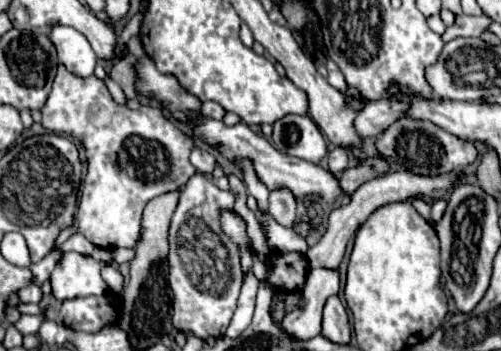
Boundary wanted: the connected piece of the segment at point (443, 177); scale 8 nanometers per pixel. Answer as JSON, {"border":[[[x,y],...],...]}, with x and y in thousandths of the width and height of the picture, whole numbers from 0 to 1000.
{"border":[[[792,484],[780,496],[768,496],[760,507],[737,513],[733,524],[717,530],[705,558],[701,575],[693,587],[677,587],[661,604],[657,615],[657,644],[653,661],[645,667],[645,678],[621,701],[609,724],[617,764],[657,764],[657,769],[673,769],[681,741],[685,741],[685,718],[693,701],[693,684],[713,661],[713,650],[760,587],[768,581],[784,581],[784,575],[808,575],[820,564],[888,564],[896,553],[896,541],[904,536],[904,524],[912,513],[920,513],[924,496],[920,490],[900,490],[900,496],[876,496],[876,501],[836,501],[836,496],[820,496],[816,484]]]}

